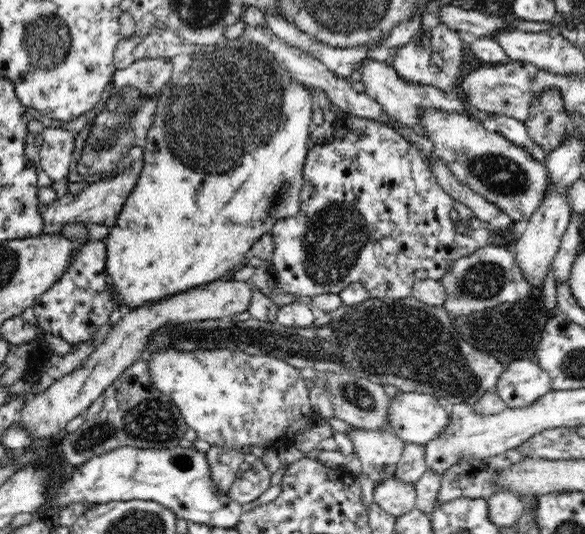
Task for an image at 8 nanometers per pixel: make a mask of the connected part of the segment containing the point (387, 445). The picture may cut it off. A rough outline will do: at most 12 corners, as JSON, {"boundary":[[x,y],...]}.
{"boundary":[[352,429],[374,483],[395,476],[406,443],[392,432]]}

